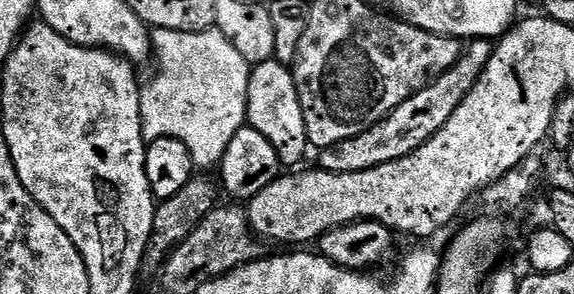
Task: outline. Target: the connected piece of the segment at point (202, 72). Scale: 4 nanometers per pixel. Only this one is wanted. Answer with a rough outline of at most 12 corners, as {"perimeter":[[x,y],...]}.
{"perimeter":[[157,28],[142,135],[221,164],[251,64],[221,31]]}

